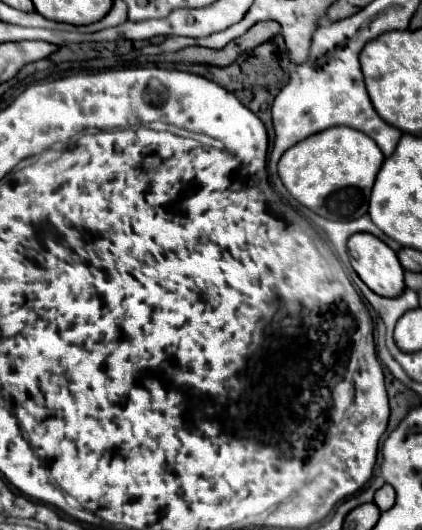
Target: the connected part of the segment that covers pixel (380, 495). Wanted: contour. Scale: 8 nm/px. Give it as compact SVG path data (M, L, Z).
M383 485L377 493L375 493L375 505L381 511L387 511L395 505L395 489L391 485Z

